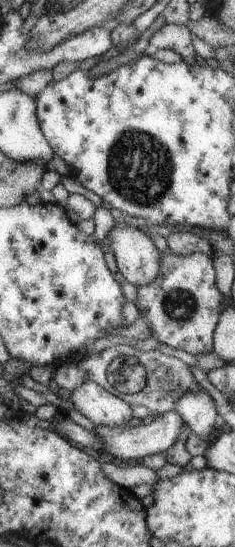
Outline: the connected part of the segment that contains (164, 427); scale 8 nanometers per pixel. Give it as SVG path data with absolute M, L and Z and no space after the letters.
M174 410L153 416L148 423L136 426L124 426L111 428L108 426L95 426L91 431L104 442L104 451L115 459L123 461L143 460L144 457L162 457L165 451L172 448L186 427L185 421Z

